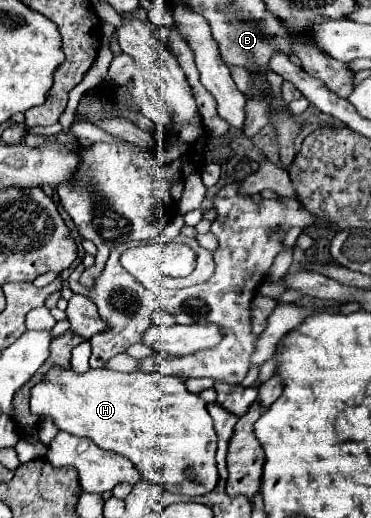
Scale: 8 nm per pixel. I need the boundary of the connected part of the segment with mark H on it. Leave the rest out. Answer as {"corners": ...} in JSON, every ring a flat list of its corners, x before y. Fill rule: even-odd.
{"corners":[[99,368,99,370,87,370,85,374,77,374,73,370,51,370,43,382,35,384,31,388,31,412,37,414,37,416,43,416,43,418,53,418,53,422,57,424,59,430,65,430,69,434,75,434,75,436,85,436,85,438,91,438,101,450,111,450,111,452,117,452,125,458,129,458,135,468,141,472,143,480,149,480,153,484,159,484,161,488,165,488,167,492,175,492,175,494,187,494,187,496,201,496,201,494,207,494,211,492,215,486,217,486,217,462,215,462,215,450,217,450,217,434,213,430,213,420,207,412,207,404,197,396,197,394,191,394,183,380,179,378,169,378,165,374,157,374,157,372,131,372,131,374,125,374,125,372,113,372,113,370,105,370,105,368]]}

